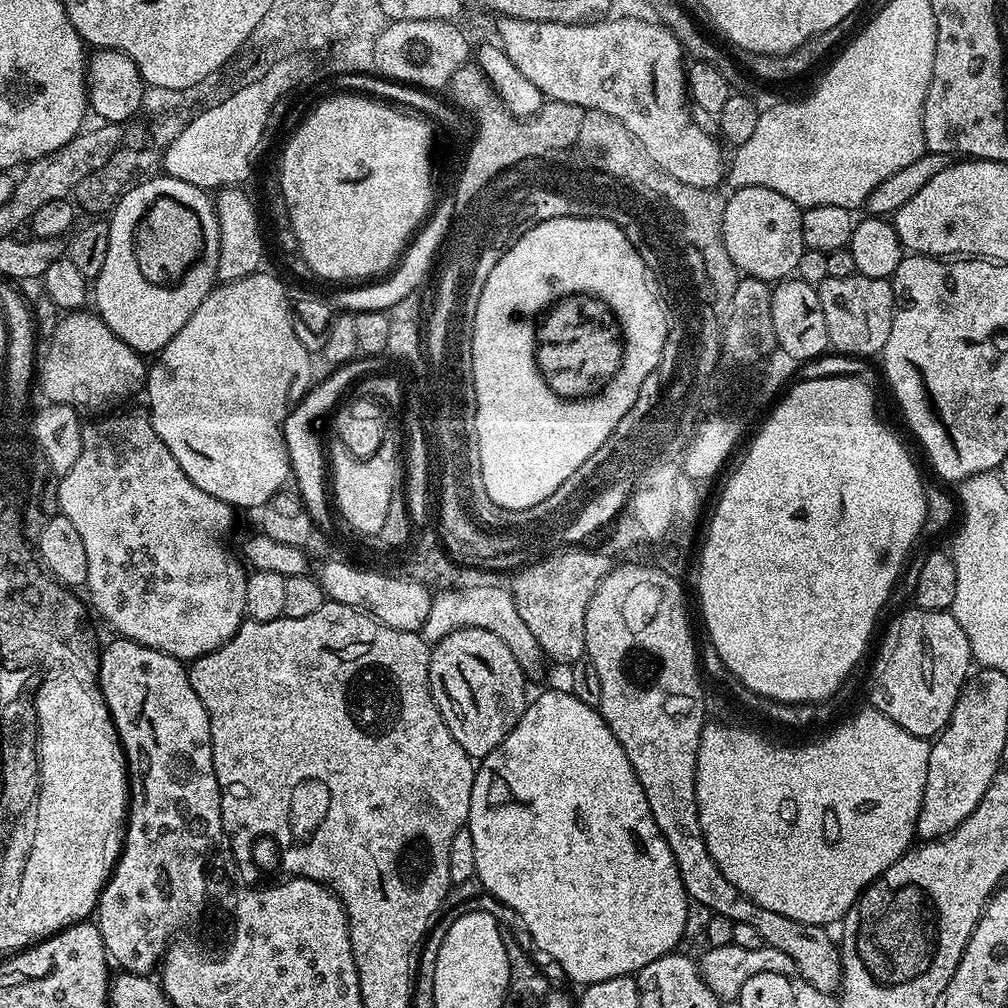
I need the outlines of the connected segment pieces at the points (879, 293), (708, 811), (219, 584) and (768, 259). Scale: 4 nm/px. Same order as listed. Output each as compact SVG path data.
M859 274L850 278L825 277L820 284L816 285L818 302L822 302L822 315L826 318L826 334L829 345L837 353L848 357L866 358L875 354L883 353L886 346L886 338L890 338L892 319L896 313L896 295L892 289L891 279L866 278Z
M864 706L853 720L834 729L825 740L808 744L805 748L775 748L758 733L747 732L744 726L705 723L696 755L696 805L706 850L710 850L710 858L714 858L718 870L722 870L727 880L760 908L774 910L774 914L782 914L782 918L794 918L794 922L832 926L835 920L836 923L843 921L848 911L856 906L864 889L870 887L891 864L898 862L898 858L909 851L917 839L916 823L926 790L929 747L925 737L912 736L902 730L898 722L890 722L886 714L871 706Z
M143 411L120 412L117 416L108 416L105 420L98 421L97 424L87 425L84 428L84 449L82 454L78 454L78 462L74 462L74 466L70 466L70 470L63 473L59 479L59 515L70 518L70 522L78 529L78 534L82 538L82 546L86 549L86 562L88 563L86 591L89 596L87 599L90 604L90 599L92 599L91 607L94 612L94 607L96 607L97 614L116 631L113 633L117 637L133 640L142 646L150 646L150 650L170 654L181 662L191 662L202 658L206 654L218 650L226 642L230 642L230 638L234 638L234 634L246 619L244 607L246 606L248 577L245 565L239 559L236 561L228 553L227 546L219 540L219 536L226 535L232 528L234 509L231 504L206 494L206 490L198 490L198 486L194 486L194 482L190 482L190 478L186 478L186 474L182 470L182 466L178 466L174 454L170 454L170 450L166 450L166 442L162 442L162 438L158 438L158 434L154 434L154 426Z
M750 186L738 188L725 202L725 220L722 222L726 251L733 265L744 276L779 282L796 272L805 250L802 242L801 209L790 198L782 198L769 188Z

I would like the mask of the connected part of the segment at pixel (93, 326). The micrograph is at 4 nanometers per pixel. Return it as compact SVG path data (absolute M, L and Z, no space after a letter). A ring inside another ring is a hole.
M72 310L61 315L47 344L44 373L40 376L45 401L69 404L77 410L108 408L134 395L139 388L141 391L145 383L145 357L126 346L126 342L122 342L122 338L118 338L118 334L114 334L95 311Z

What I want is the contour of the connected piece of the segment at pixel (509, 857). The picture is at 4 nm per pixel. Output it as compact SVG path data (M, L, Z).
M571 691L564 692L544 692L540 697L533 699L528 705L528 709L522 714L522 718L514 726L514 730L510 730L510 734L491 754L483 757L479 761L476 777L474 778L474 790L470 794L470 814L468 815L467 825L470 830L470 838L474 838L474 866L476 867L475 879L480 880L480 884L485 893L492 895L505 905L508 910L516 911L518 919L524 923L526 931L532 935L532 940L549 956L552 960L560 963L560 968L579 986L587 986L589 984L597 984L603 980L610 978L618 978L619 976L630 976L642 970L642 966L650 966L650 962L654 962L654 958L662 958L666 953L673 951L677 947L676 943L684 940L684 927L686 926L686 910L690 903L688 893L684 891L682 886L682 878L678 874L678 866L674 862L674 854L670 854L670 846L666 846L666 842L662 838L662 830L658 830L658 822L654 822L654 814L650 814L650 802L646 802L646 794L642 790L642 782L638 782L638 774L634 774L634 766L630 766L630 758L626 758L626 750L622 750L622 742L618 742L618 738L614 738L614 734L610 730L610 726L606 726L606 722L601 718L599 711L590 706L586 706L586 702L578 702L578 698L574 698Z

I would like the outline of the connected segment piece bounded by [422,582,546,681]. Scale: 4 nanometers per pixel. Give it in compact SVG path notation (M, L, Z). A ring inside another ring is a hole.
M474 582L469 588L464 587L445 588L433 595L430 614L422 629L424 639L435 642L446 638L446 634L463 628L490 630L490 634L498 634L498 638L502 638L502 642L506 642L506 646L510 646L510 654L514 654L514 658L518 658L518 666L522 666L525 677L529 681L542 679L546 657L538 646L534 634L530 634L530 626L526 626L526 622L522 622L522 617L514 606L511 591L504 584L484 586L481 582Z

